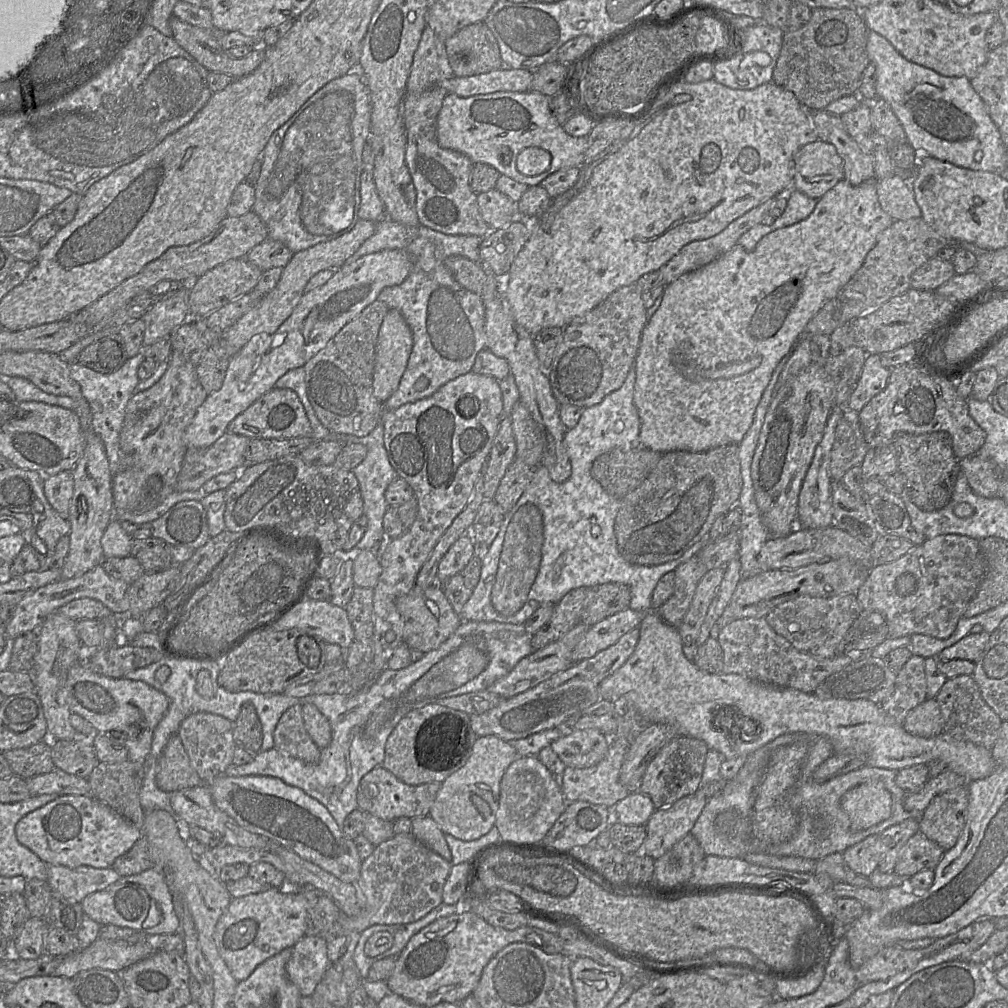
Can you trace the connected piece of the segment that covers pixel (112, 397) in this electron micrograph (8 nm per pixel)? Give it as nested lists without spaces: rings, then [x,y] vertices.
[[[99,332],[86,336],[58,355],[64,362],[69,364],[72,379],[80,385],[83,397],[90,405],[93,429],[104,445],[113,478],[114,475],[134,464],[132,458],[121,452],[120,432],[124,422],[125,408],[140,381],[137,375],[138,368],[145,358],[141,351],[136,356],[128,358],[119,370],[110,374],[102,374],[76,363],[76,359],[82,350],[101,337],[103,337],[103,334],[99,334]]]

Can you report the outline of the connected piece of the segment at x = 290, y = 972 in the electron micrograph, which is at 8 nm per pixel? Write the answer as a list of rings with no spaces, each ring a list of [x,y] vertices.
[[[306,934],[292,947],[286,974],[302,996],[310,996],[329,966],[327,940],[316,934]]]

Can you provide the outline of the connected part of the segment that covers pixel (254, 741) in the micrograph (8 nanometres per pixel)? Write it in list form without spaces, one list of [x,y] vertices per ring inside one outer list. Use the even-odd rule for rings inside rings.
[[[244,704],[234,722],[233,738],[237,747],[252,753],[261,751],[263,730],[256,709],[252,704]]]

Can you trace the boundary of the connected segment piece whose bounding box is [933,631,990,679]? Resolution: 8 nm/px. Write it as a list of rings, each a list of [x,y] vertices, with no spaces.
[[[969,633],[954,645],[943,649],[933,658],[938,669],[949,679],[961,675],[971,675],[978,659],[984,651],[990,634]]]

